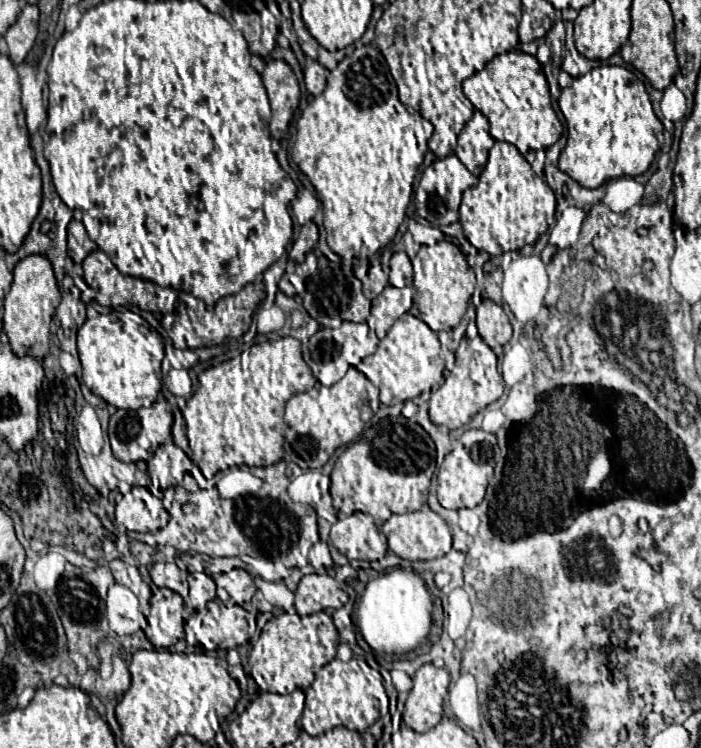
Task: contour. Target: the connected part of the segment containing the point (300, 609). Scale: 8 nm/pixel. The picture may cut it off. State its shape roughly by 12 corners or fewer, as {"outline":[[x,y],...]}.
{"outline":[[328,574],[305,575],[295,590],[297,614],[341,608],[343,592]]}

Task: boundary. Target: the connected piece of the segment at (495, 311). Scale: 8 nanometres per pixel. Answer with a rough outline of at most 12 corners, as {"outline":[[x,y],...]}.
{"outline":[[491,300],[477,306],[477,328],[491,346],[511,340],[503,308]]}

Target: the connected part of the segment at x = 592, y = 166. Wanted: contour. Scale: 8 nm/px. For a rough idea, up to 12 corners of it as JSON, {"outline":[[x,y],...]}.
{"outline":[[605,64],[561,90],[559,170],[585,188],[663,146],[645,84]]}

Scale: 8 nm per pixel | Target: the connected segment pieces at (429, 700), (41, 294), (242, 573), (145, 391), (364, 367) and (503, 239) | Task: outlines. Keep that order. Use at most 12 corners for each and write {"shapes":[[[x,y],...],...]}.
{"shapes":[[[423,664],[403,722],[427,732],[443,718],[449,672]],[[25,256],[5,296],[17,356],[43,360],[61,294],[47,256]],[[233,569],[215,578],[216,597],[226,607],[254,596],[252,576]],[[131,310],[77,332],[81,381],[107,404],[151,406],[163,340]],[[407,312],[357,368],[395,406],[439,384],[437,334]],[[495,142],[459,222],[491,256],[521,250],[555,220],[555,194]]]}

